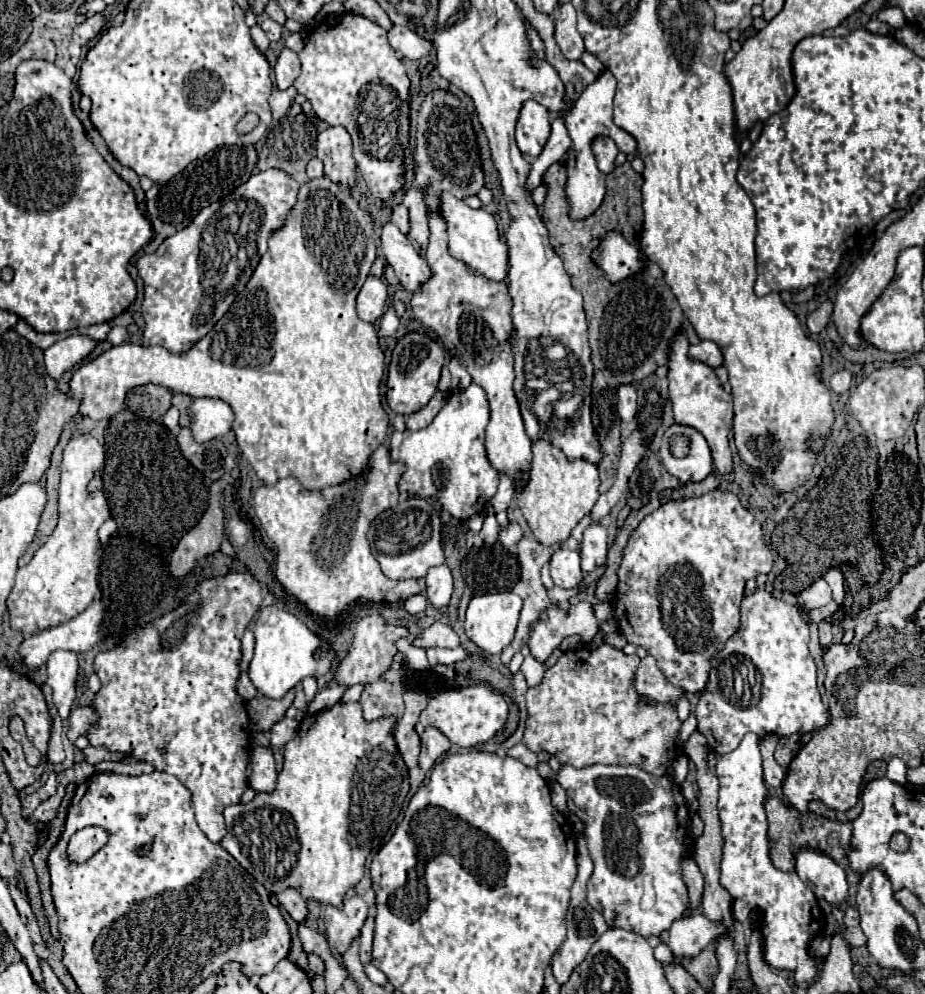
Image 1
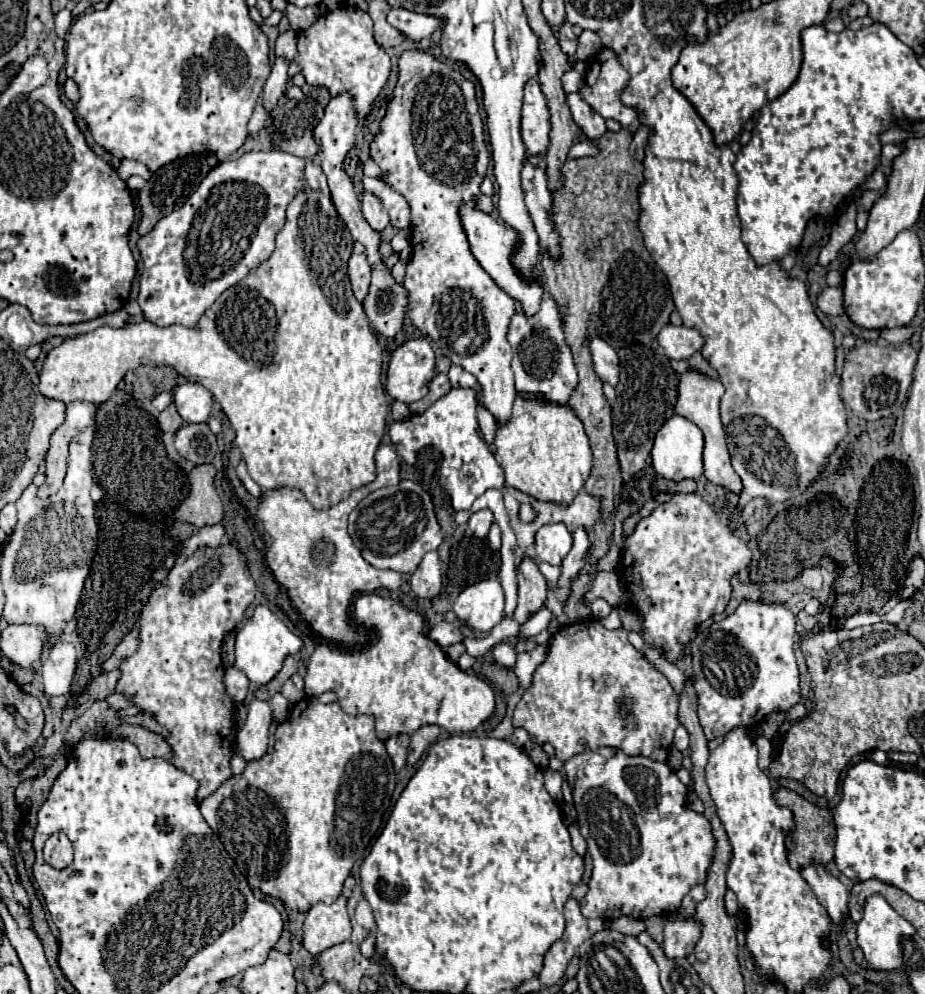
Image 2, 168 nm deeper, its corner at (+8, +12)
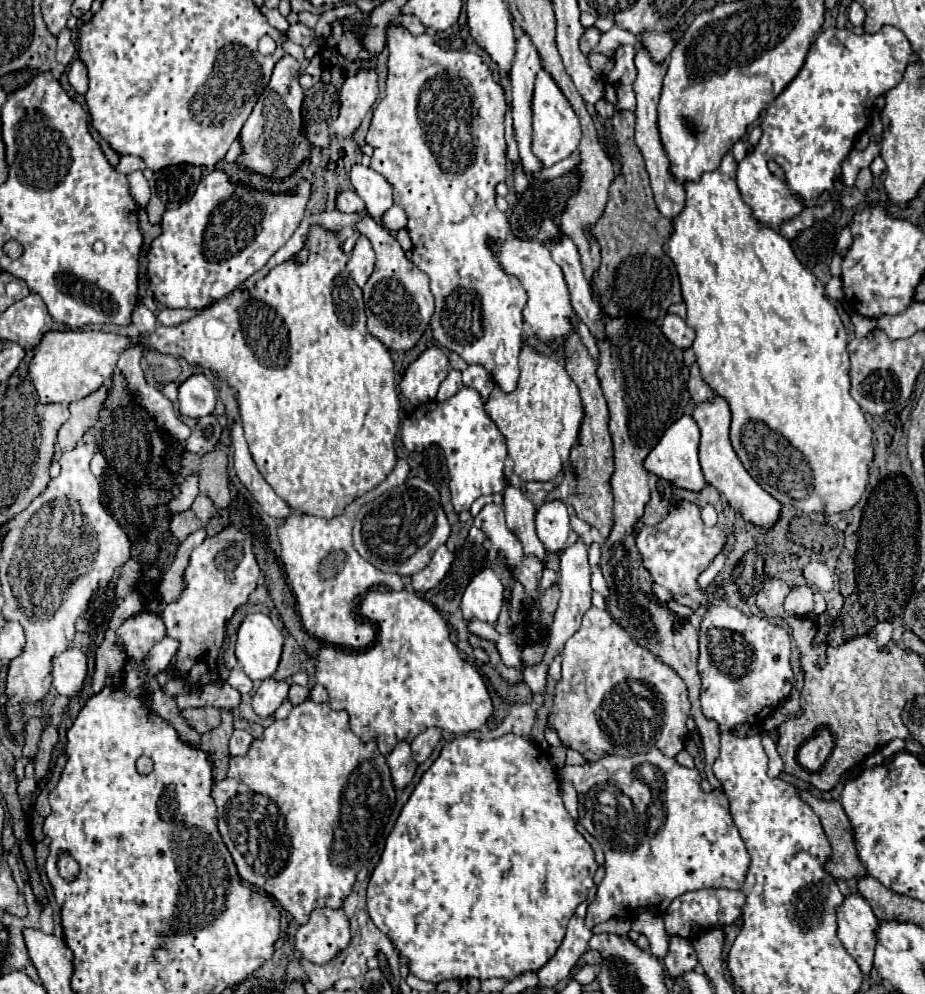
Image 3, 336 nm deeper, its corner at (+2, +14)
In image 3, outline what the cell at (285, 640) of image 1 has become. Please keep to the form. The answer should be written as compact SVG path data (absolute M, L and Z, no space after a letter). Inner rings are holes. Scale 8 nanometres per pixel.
M249 614L237 636L235 656L241 670L255 682L267 680L275 674L281 660L283 634L275 628L269 616Z

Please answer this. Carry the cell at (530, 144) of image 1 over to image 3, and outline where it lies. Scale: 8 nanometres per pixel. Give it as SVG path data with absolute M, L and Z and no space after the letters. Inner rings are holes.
M539 70L535 76L535 92L531 108L533 108L533 154L543 162L543 166L549 168L577 150L581 138L579 118L569 106L567 98L561 94L559 86L545 70Z

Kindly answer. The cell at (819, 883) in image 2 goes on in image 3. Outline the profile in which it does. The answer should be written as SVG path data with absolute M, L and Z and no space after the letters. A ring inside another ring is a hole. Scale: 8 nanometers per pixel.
M847 894L837 908L837 936L863 974L869 974L873 966L877 924L879 920L873 916L869 902L859 894Z

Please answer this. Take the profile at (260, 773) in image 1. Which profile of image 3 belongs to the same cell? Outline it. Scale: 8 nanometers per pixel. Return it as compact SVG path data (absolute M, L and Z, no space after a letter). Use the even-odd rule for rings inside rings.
M273 678L265 680L255 696L253 696L253 710L259 718L269 718L273 716L273 712L281 706L281 702L287 698L287 690L289 690L289 684L287 682L277 682Z

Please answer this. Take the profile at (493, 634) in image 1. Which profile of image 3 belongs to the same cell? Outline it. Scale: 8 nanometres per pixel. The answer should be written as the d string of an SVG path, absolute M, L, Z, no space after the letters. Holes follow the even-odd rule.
M491 568L481 570L463 592L463 600L461 600L463 618L467 622L483 620L495 624L503 606L503 590L505 588L499 576Z

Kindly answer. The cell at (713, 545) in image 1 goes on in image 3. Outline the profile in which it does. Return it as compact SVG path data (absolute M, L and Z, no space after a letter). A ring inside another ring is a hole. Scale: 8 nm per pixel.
M683 502L671 508L671 512L663 522L655 526L643 526L641 532L637 534L637 548L641 552L643 566L649 570L653 582L667 588L679 604L691 610L709 604L713 586L701 588L697 578L721 552L723 544L725 544L725 532L719 526L711 528L705 526L701 520L701 510L693 502Z

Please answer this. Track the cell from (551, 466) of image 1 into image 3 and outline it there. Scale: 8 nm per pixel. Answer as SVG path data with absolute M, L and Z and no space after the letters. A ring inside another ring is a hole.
M529 346L519 354L519 384L515 392L505 394L499 386L493 388L485 410L505 436L509 458L513 460L513 472L525 482L551 482L563 472L569 462L571 448L579 442L579 424L583 422L583 404L579 388L567 376L563 362L533 352Z

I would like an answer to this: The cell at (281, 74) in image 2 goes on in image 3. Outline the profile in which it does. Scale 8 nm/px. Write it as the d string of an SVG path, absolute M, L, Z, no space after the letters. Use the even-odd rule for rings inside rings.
M285 54L273 68L271 82L267 86L267 96L259 96L251 116L247 118L241 130L243 154L239 156L241 164L273 178L285 178L293 174L293 170L307 158L309 154L309 140L301 130L301 102L303 102L303 88L299 86L299 68L301 64Z

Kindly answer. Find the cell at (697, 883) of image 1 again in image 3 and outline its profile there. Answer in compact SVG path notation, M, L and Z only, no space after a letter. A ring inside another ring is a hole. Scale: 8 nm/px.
M704 888L687 892L671 902L667 912L663 914L667 934L683 936L687 940L695 940L703 930L711 926L729 926L741 916L741 908L745 904L745 894L741 890L727 890L727 888Z

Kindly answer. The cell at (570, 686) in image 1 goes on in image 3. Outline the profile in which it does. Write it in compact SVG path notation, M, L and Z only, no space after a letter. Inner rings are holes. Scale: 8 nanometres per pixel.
M591 606L585 612L581 628L565 642L561 656L563 670L561 678L555 684L555 698L547 718L547 726L551 726L559 734L563 746L577 750L589 762L599 760L605 754L647 754L651 748L659 748L665 756L673 758L683 750L687 736L685 722L691 708L685 682L653 652L635 644L635 640L631 640L631 634L625 628L619 628L619 624L615 624L615 620L605 610Z

